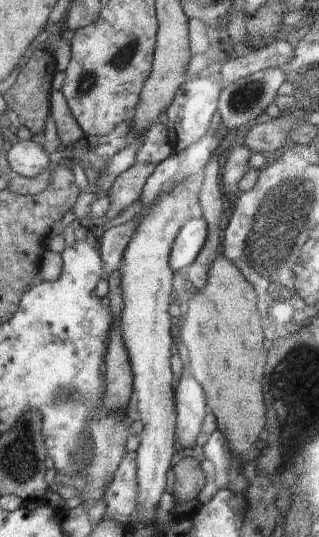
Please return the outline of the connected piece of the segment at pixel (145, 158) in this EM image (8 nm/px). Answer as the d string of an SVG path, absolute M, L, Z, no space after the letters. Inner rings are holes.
M156 122L143 134L142 144L136 155L136 163L157 165L174 152L169 143L167 126Z

